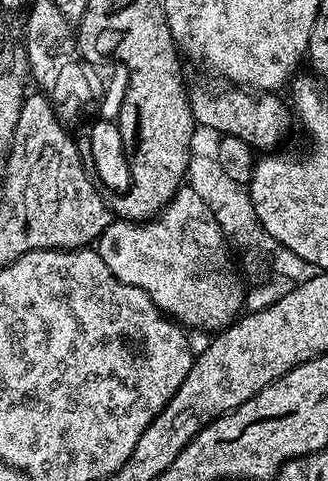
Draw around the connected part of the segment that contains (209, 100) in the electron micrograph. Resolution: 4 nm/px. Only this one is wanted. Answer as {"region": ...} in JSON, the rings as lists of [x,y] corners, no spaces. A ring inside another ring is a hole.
{"region":[[[205,87],[192,88],[189,91],[189,105],[194,120],[203,126],[211,126],[221,136],[237,137],[261,153],[269,153],[280,148],[277,146],[288,137],[289,130],[295,127],[295,116],[286,100],[284,103],[283,100],[277,99],[281,97],[273,93],[256,95],[245,89],[229,90],[233,91],[208,91]]]}

